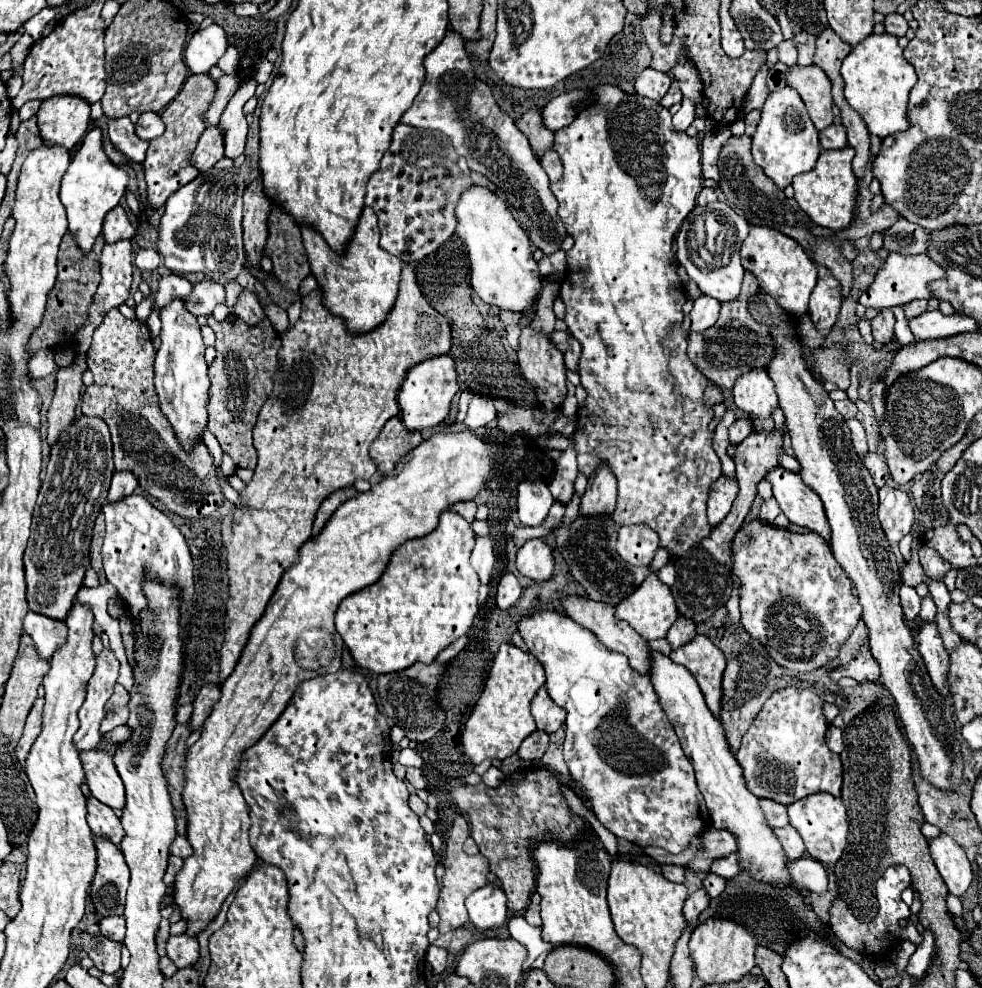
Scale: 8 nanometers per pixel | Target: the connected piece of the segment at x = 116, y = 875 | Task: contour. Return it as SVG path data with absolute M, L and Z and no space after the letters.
M95 836L97 872L91 882L91 902L99 916L121 916L129 886L129 868L123 852L103 836Z

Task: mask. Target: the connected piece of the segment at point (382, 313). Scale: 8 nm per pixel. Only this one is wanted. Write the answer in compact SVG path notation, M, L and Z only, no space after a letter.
M369 206L361 210L353 236L345 244L343 252L335 252L311 226L301 226L301 236L309 256L311 272L323 290L323 304L331 308L335 316L345 318L347 328L353 332L367 332L379 326L395 302L403 262L379 246L379 226L375 212Z

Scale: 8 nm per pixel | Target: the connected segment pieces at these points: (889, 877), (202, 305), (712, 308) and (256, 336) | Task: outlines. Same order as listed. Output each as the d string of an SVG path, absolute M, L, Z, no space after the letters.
M891 866L887 868L887 872L883 872L883 876L879 878L877 882L877 888L875 888L875 896L877 896L877 904L879 904L879 910L877 910L877 916L871 920L871 922L861 922L857 920L845 902L841 900L835 900L835 904L831 906L831 928L833 932L839 936L841 942L845 942L849 948L861 952L861 954L867 954L867 956L875 956L875 954L883 954L885 950L893 950L895 948L895 942L899 938L903 940L911 940L915 944L919 944L923 940L923 936L917 932L915 924L909 922L907 928L901 928L899 922L903 918L909 920L911 912L909 912L909 906L901 900L901 892L905 888L911 886L911 878L909 878L909 872L905 866Z
M203 280L193 286L193 292L185 296L187 308L193 314L211 314L213 308L225 302L225 286L215 280Z
M701 294L699 298L695 298L693 300L693 310L689 314L691 316L691 330L693 332L703 332L711 324L715 324L717 316L719 316L719 308L721 308L721 304L711 296Z
M229 316L223 322L209 320L217 334L217 358L209 366L209 430L217 436L221 448L233 458L239 468L257 466L257 450L251 440L251 430L257 420L257 410L265 404L273 390L273 378L279 368L279 336L265 318L257 326L247 326L243 320Z

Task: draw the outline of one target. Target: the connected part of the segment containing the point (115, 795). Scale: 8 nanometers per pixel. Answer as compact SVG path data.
M87 750L81 752L81 762L91 794L111 808L123 808L125 786L113 764L113 758L107 752Z

